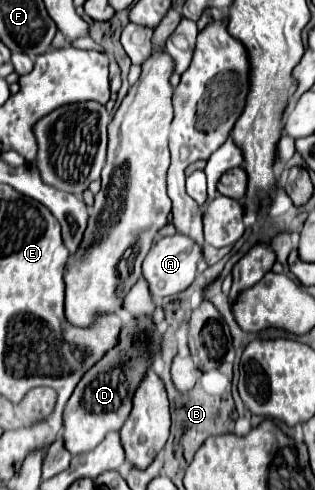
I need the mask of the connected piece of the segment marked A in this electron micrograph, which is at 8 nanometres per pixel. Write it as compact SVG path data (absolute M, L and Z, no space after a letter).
M183 234L167 236L167 238L161 238L159 242L155 242L143 262L143 278L147 280L149 292L153 294L153 298L161 300L165 296L173 296L173 294L183 292L185 288L189 288L191 282L195 280L199 258L201 258L201 248Z

